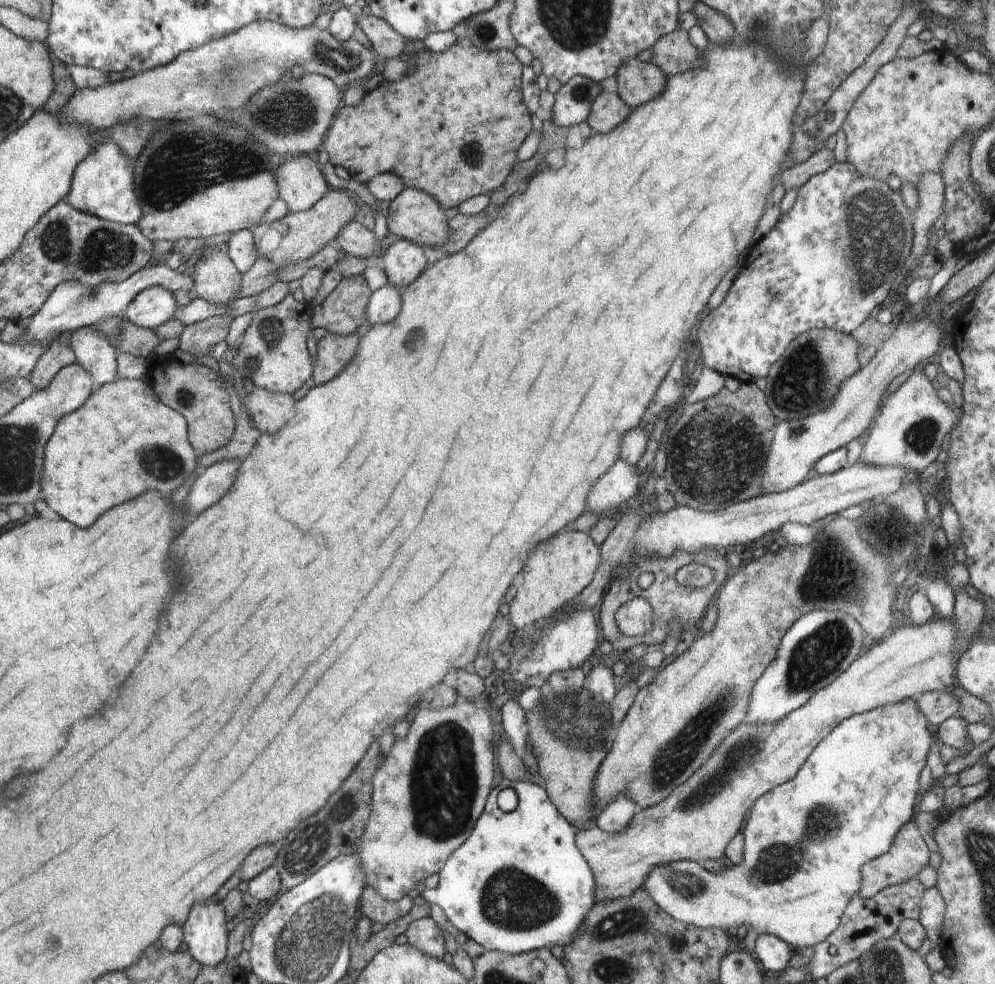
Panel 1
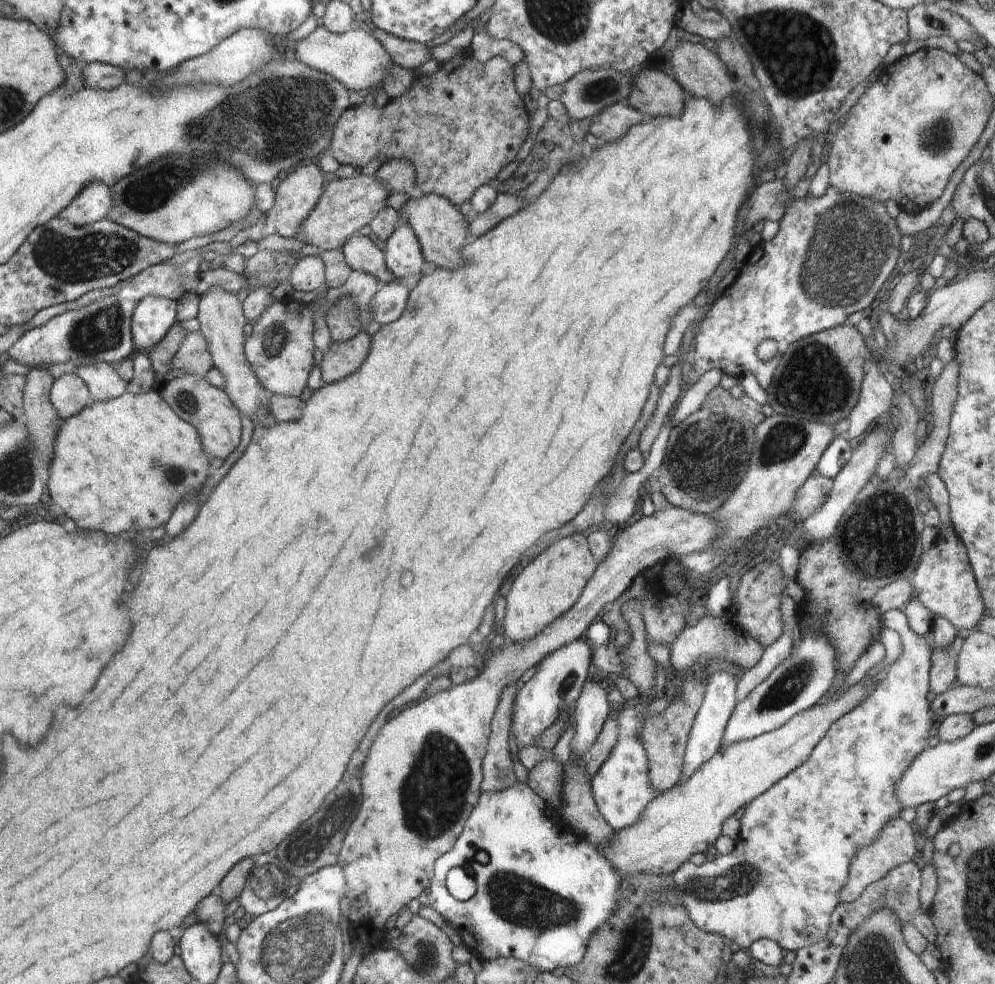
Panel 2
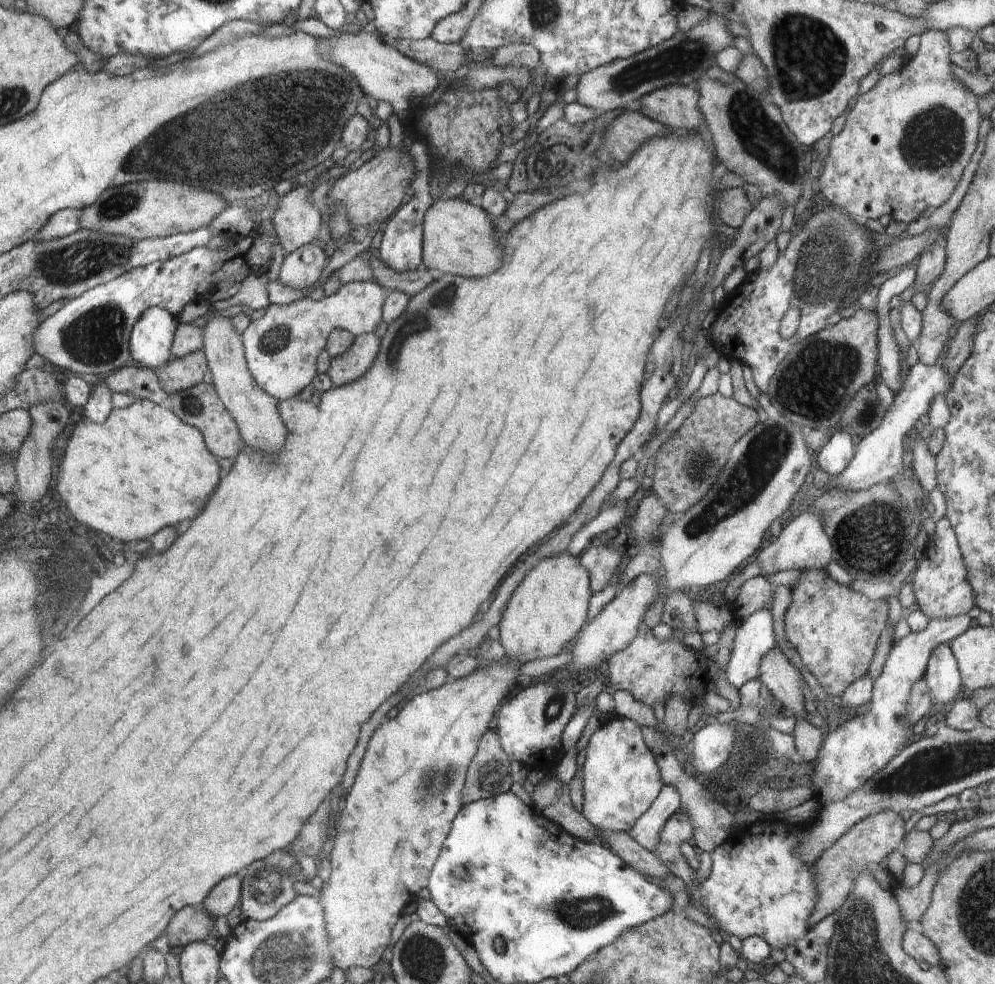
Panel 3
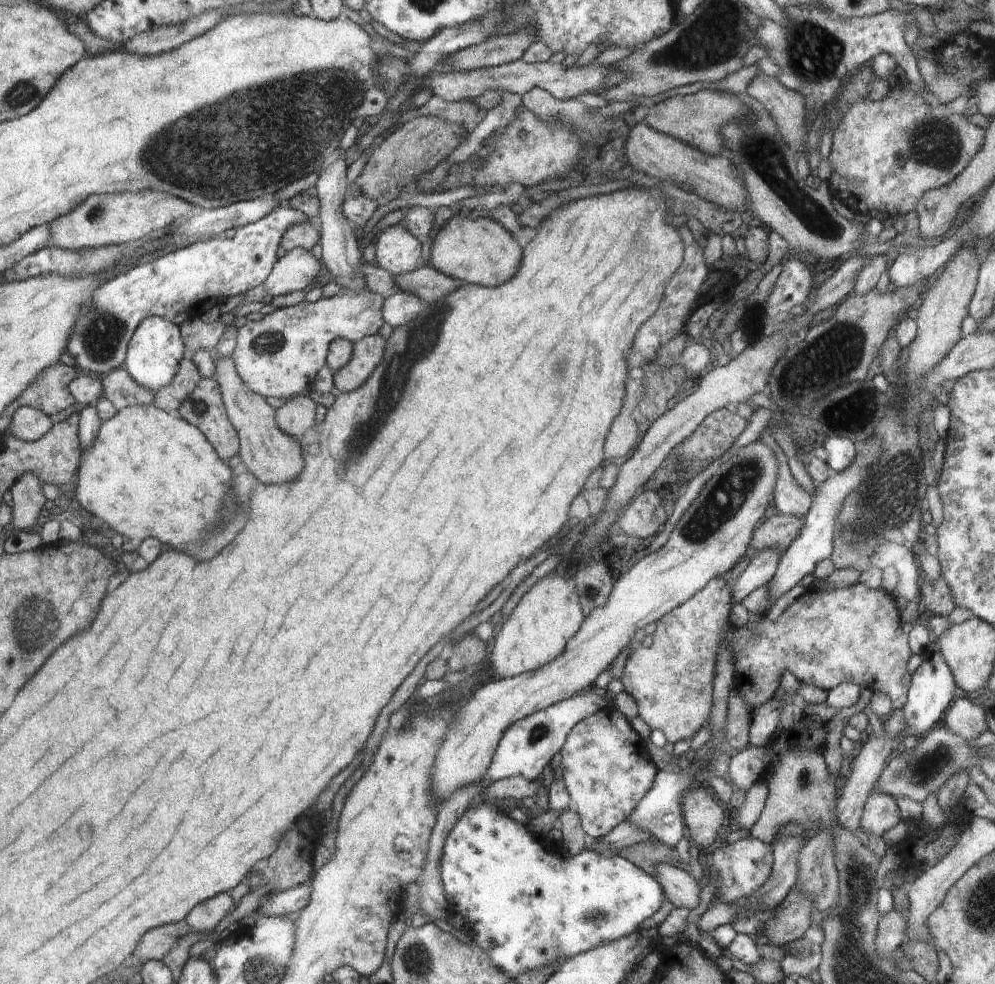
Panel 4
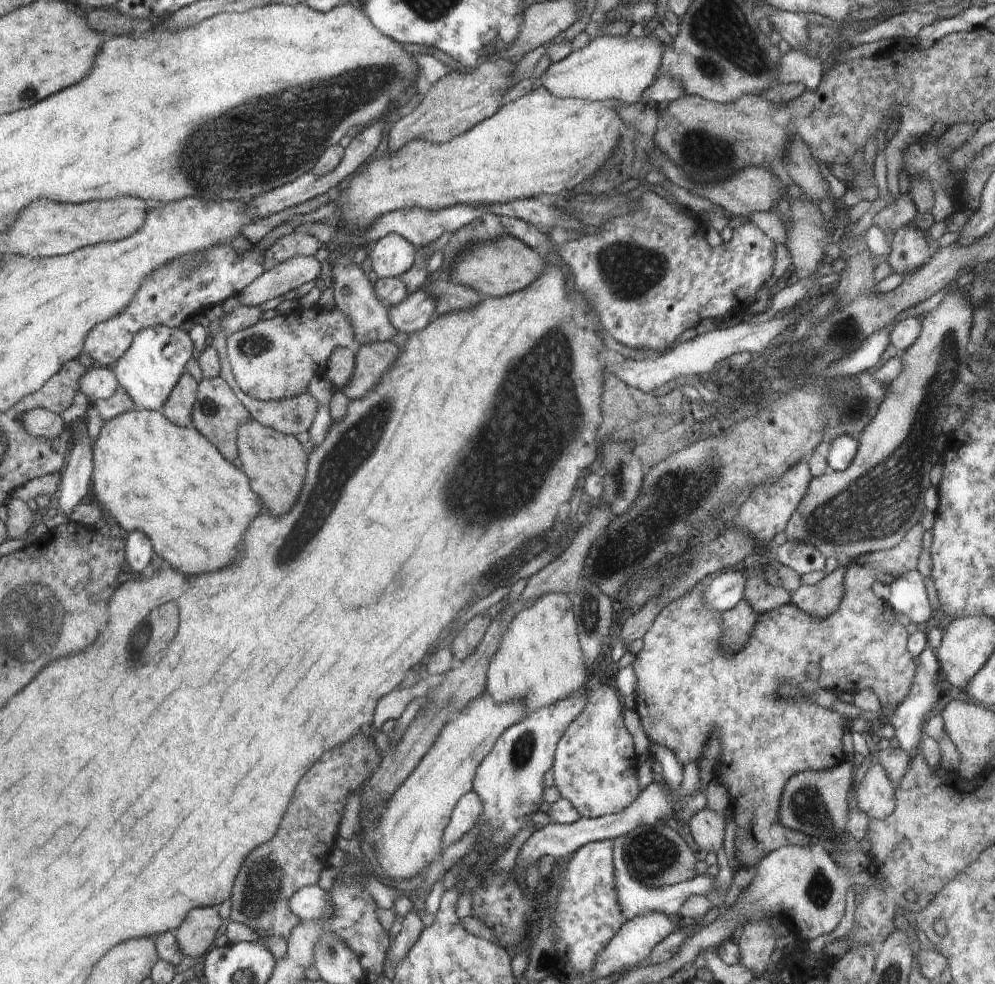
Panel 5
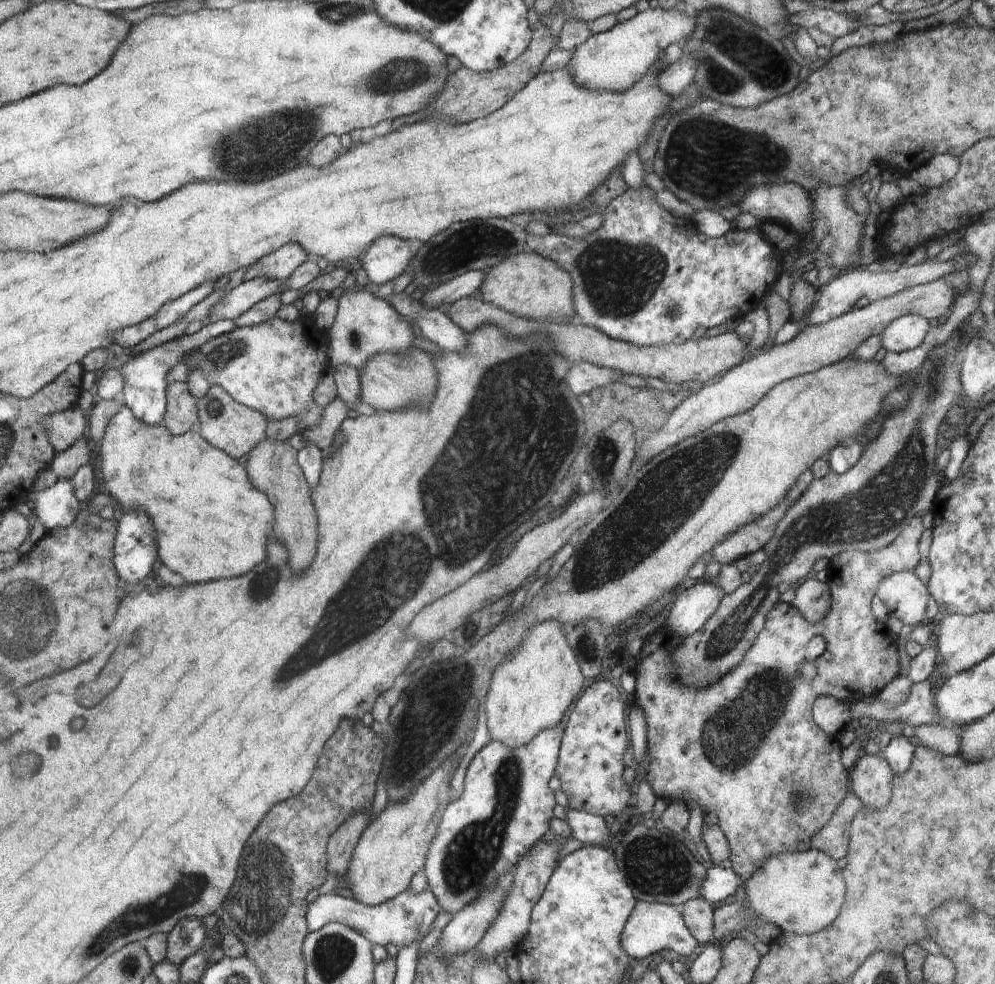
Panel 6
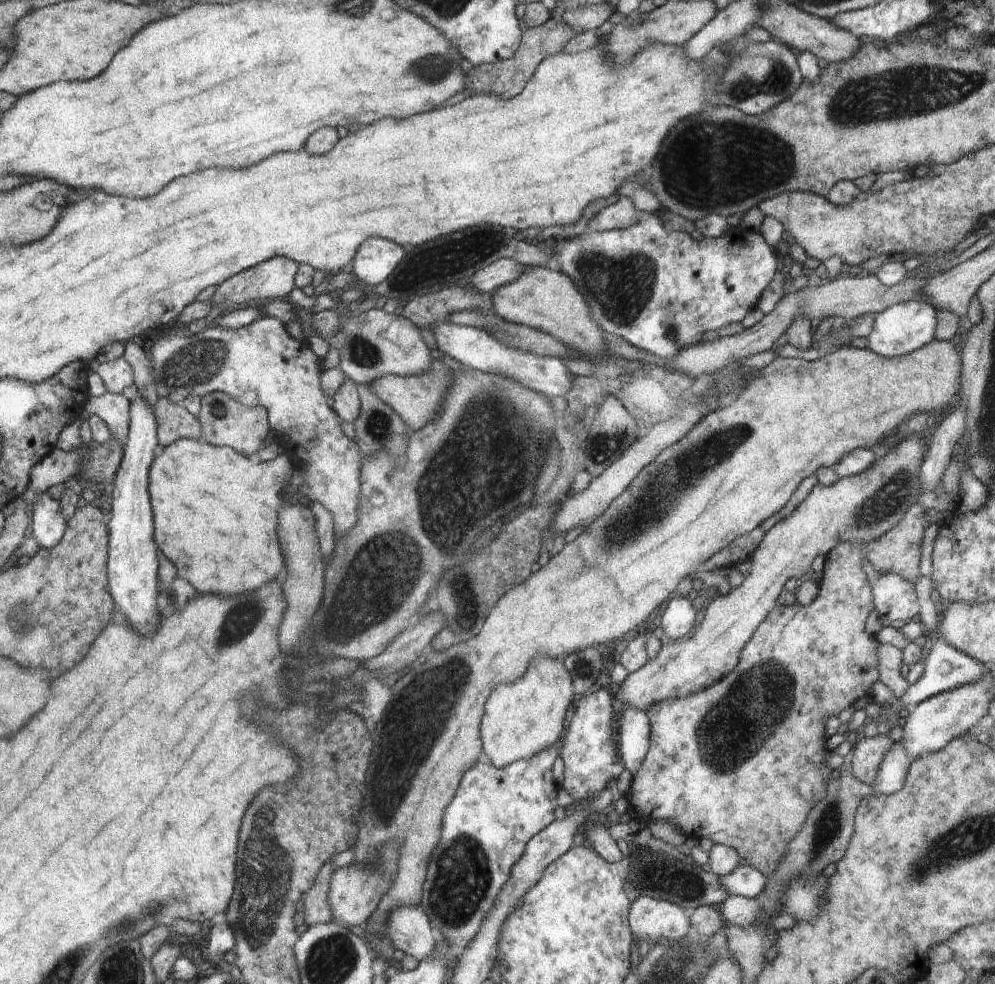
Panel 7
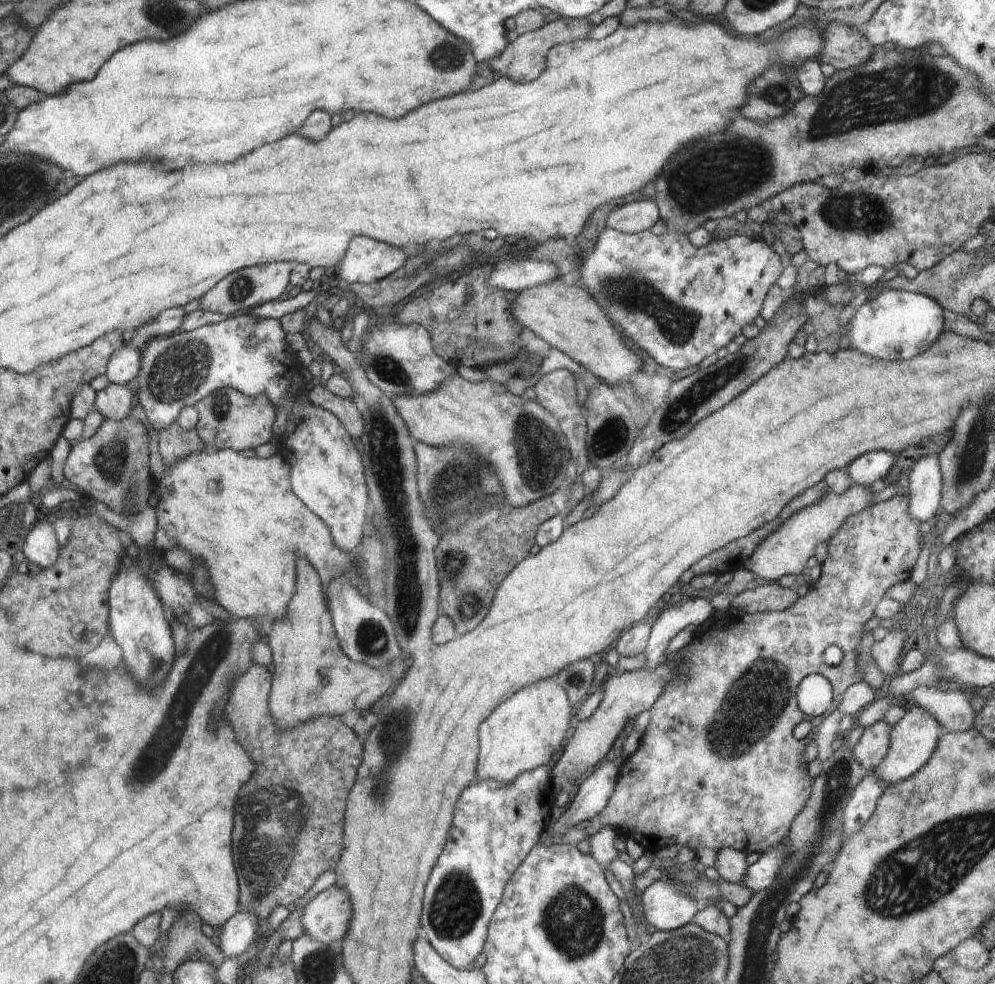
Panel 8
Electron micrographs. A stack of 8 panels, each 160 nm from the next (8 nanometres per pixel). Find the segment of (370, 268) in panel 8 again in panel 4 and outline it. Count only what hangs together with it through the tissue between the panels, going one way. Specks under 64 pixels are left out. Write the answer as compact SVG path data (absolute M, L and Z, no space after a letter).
M396 223L377 235L374 262L393 275L409 273L418 266L422 246L402 223Z

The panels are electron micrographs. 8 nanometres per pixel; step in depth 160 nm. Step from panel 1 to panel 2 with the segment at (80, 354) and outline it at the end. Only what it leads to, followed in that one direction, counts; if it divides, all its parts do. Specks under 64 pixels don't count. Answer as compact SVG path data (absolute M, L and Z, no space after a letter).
M65 362L64 364L40 364L33 367L47 369L54 379L65 374L76 373L87 384L94 402L106 402L126 393L130 383L118 374L115 366L107 362L80 363L79 365L75 362Z

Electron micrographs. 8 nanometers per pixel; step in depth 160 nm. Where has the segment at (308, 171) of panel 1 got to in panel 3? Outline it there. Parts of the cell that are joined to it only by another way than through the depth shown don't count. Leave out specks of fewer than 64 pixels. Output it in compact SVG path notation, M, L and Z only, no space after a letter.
M306 185L292 187L288 193L279 196L277 202L278 208L272 216L271 223L274 226L275 235L287 253L309 245L312 240L316 240L320 236L320 228L324 228L322 218L320 218L318 208L312 204L312 194L310 194L310 190L306 188Z

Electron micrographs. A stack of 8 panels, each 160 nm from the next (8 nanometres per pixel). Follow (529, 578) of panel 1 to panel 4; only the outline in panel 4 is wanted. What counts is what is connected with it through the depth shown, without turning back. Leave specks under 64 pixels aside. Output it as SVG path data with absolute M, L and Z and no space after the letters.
M557 573L542 577L520 598L508 619L497 627L494 641L489 645L486 660L488 666L492 668L494 678L513 677L529 673L552 662L560 656L565 646L569 644L569 640L580 632L582 622L585 622L584 615L578 590L574 586L573 580L570 584L570 579Z

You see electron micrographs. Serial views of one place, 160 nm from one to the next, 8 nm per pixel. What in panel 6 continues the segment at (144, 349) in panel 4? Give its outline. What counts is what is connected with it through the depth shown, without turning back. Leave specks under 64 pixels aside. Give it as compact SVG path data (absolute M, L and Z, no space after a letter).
M230 319L217 320L204 326L198 332L191 335L182 335L177 339L163 343L147 351L132 356L119 368L124 379L123 391L121 392L122 402L133 411L133 413L149 425L160 425L168 410L168 385L166 376L168 371L175 364L180 363L187 355L200 349L205 342L217 336L230 332L235 326L235 322Z

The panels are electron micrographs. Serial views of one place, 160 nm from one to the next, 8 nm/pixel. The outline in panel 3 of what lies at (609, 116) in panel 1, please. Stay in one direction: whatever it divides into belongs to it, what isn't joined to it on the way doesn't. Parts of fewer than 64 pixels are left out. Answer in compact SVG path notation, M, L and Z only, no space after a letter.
M624 111L608 125L603 136L603 144L612 152L615 160L625 163L632 158L643 142L668 133L670 130L662 123L648 118L639 111Z

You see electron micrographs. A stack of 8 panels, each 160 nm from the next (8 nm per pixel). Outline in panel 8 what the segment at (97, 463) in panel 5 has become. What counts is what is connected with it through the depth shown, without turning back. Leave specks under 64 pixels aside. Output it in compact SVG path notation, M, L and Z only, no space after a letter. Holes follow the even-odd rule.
M110 385L103 390L95 392L95 409L105 418L122 420L128 417L135 405L136 396L126 385ZM204 449L203 451L188 453L185 457L179 458L170 468L166 468L163 478L156 481L158 490L156 490L156 503L154 507L157 516L157 531L155 532L153 548L161 553L171 548L184 548L184 550L188 550L188 554L190 554L192 559L204 562L204 566L206 566L210 576L215 598L214 602L236 618L256 619L261 624L262 618L267 614L272 614L274 620L285 615L289 602L292 600L297 588L297 568L294 566L294 562L296 562L298 554L304 554L306 558L310 558L311 563L314 562L315 569L319 572L323 589L326 590L326 597L328 597L327 586L331 578L337 577L342 571L348 571L349 574L355 571L356 558L354 555L349 555L339 550L333 543L332 532L326 526L326 523L322 521L322 518L314 514L305 503L300 502L300 499L293 491L291 474L292 468L289 462L284 460L280 452L269 457L243 456L239 451L232 449L217 451Z

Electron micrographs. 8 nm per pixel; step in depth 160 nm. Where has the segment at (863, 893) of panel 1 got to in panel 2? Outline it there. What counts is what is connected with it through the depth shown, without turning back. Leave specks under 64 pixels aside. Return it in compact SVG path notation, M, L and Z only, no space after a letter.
M894 817L880 831L879 837L868 846L861 848L849 866L848 882L842 887L842 903L853 903L864 891L877 880L883 879L893 868L904 863L919 861L920 850L916 830L901 817Z

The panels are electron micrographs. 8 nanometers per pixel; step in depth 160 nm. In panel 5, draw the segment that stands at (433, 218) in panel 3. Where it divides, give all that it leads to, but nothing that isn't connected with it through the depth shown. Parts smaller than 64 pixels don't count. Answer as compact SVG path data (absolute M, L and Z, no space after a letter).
M508 233L490 242L482 241L473 248L466 249L461 257L453 262L453 268L449 268L448 276L454 275L461 285L488 297L501 297L525 289L536 281L548 266L533 247Z

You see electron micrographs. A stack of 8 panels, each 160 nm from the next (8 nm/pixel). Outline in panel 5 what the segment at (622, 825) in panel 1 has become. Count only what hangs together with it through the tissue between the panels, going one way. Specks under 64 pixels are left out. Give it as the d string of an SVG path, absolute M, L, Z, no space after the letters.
M607 685L586 695L585 710L572 722L557 746L553 779L562 797L567 798L582 817L604 817L621 813L638 798L637 768L640 760L632 735L622 722L620 702Z

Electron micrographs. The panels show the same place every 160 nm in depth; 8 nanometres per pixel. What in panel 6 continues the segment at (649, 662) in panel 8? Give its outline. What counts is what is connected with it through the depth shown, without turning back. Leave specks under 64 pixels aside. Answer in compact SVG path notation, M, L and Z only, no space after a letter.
M710 580L686 588L670 604L666 626L682 637L694 634L716 612L724 595L723 590Z

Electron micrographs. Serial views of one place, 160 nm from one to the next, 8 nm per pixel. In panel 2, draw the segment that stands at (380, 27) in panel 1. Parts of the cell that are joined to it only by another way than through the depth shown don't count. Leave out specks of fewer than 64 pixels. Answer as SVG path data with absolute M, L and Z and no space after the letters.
M376 26L370 30L374 38L378 39L381 45L389 51L391 62L398 66L415 69L432 58L431 49L426 45L398 38Z

